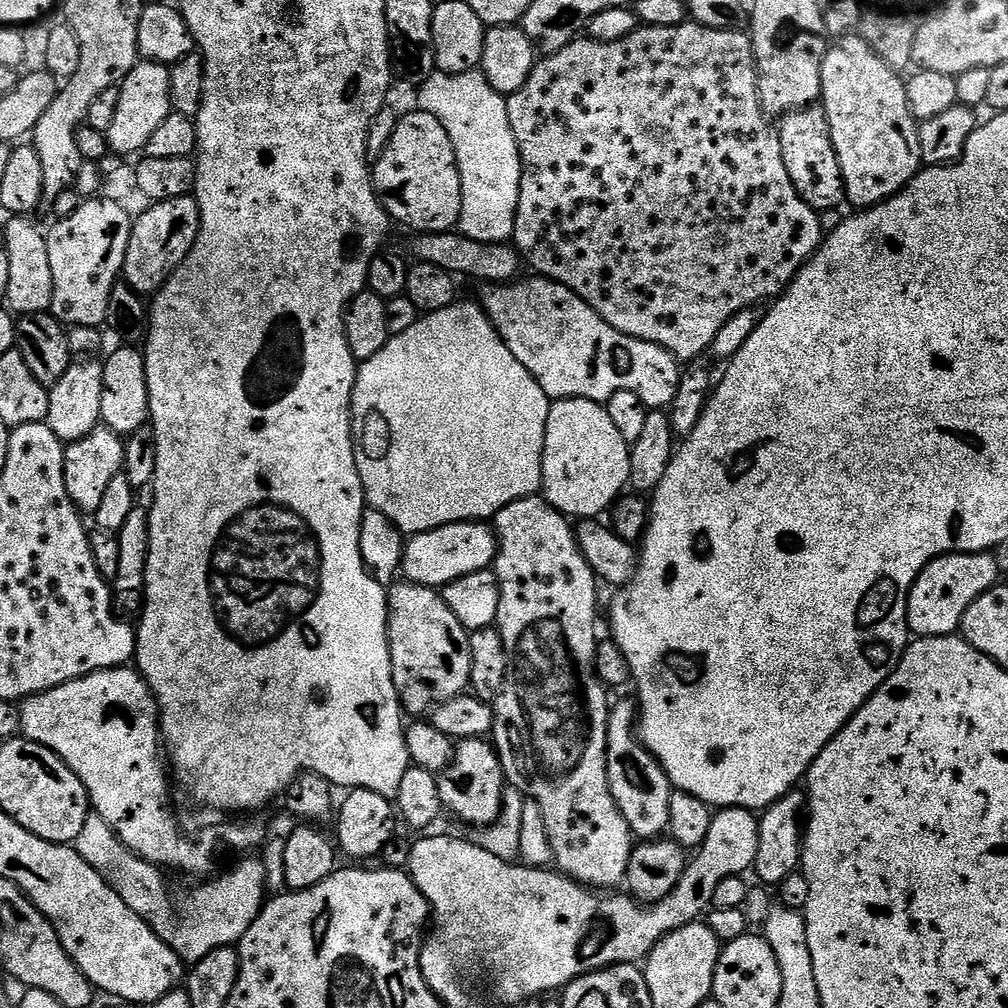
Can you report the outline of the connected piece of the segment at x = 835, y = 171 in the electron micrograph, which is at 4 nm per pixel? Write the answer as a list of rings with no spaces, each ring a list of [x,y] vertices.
[[[823,107],[800,108],[779,117],[778,135],[782,162],[786,162],[786,174],[790,174],[790,182],[794,182],[794,190],[798,190],[802,202],[806,202],[818,214],[825,214],[840,203],[843,205],[846,200],[844,179],[834,142],[830,138],[830,122]]]

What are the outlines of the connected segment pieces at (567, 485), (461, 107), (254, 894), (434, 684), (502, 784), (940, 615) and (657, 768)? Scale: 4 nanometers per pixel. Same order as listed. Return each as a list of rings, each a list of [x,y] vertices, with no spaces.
[[[574,398],[555,401],[549,407],[546,418],[544,457],[542,458],[542,474],[544,475],[542,495],[548,503],[554,505],[569,518],[603,517],[603,512],[607,513],[629,487],[628,479],[631,473],[630,446],[622,438],[622,434],[618,434],[618,429],[614,427],[614,422],[610,419],[608,409],[603,403]]]
[[[479,70],[453,76],[435,71],[427,82],[419,85],[417,92],[420,92],[416,96],[420,103],[417,104],[419,111],[434,114],[434,118],[442,122],[442,130],[450,134],[450,142],[454,146],[454,158],[462,182],[462,210],[458,225],[460,235],[474,242],[503,244],[511,241],[520,197],[522,166],[518,142],[514,138],[514,130],[510,130],[507,99],[498,90],[494,90],[490,82],[486,82],[484,73]]]
[[[95,814],[88,815],[86,826],[82,826],[82,834],[78,834],[74,847],[78,854],[82,854],[82,858],[86,858],[86,862],[90,862],[90,866],[94,866],[94,870],[98,870],[98,874],[102,874],[102,878],[114,890],[114,894],[118,894],[118,897],[122,898],[131,910],[136,911],[138,916],[153,928],[154,934],[172,947],[188,966],[197,964],[202,958],[206,958],[206,954],[214,950],[239,945],[240,939],[244,937],[246,930],[250,930],[250,926],[258,918],[258,914],[264,909],[266,903],[264,892],[267,893],[269,887],[266,870],[260,858],[244,860],[241,864],[234,865],[232,872],[226,873],[225,876],[204,882],[209,882],[209,884],[202,885],[193,896],[186,897],[176,912],[175,906],[172,905],[172,892],[168,889],[167,882],[164,881],[165,873],[149,860],[144,860],[135,852],[131,852],[118,838],[118,834],[114,834],[114,830],[106,826],[106,818]]]
[[[399,582],[388,593],[388,645],[392,677],[409,717],[424,718],[450,698],[469,691],[472,655],[468,629],[454,618],[450,606],[435,588]]]
[[[487,739],[459,741],[451,766],[439,773],[438,779],[440,803],[458,819],[475,826],[487,826],[499,821],[504,810],[506,781],[500,755]]]
[[[951,552],[948,556],[934,558],[918,574],[914,586],[908,592],[908,631],[913,637],[950,636],[960,632],[960,622],[966,610],[982,594],[997,587],[1000,564],[992,552]]]
[[[622,701],[611,707],[608,716],[608,781],[611,796],[630,826],[635,839],[647,842],[659,839],[668,829],[672,787],[660,763],[639,741],[636,731],[638,710],[633,701]]]

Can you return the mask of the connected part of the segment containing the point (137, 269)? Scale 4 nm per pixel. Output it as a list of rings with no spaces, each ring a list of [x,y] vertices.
[[[195,195],[170,198],[166,202],[152,202],[141,216],[132,221],[130,246],[126,246],[126,262],[122,273],[123,283],[127,284],[142,298],[151,297],[160,291],[178,270],[178,266],[190,254],[200,233],[201,201]]]

